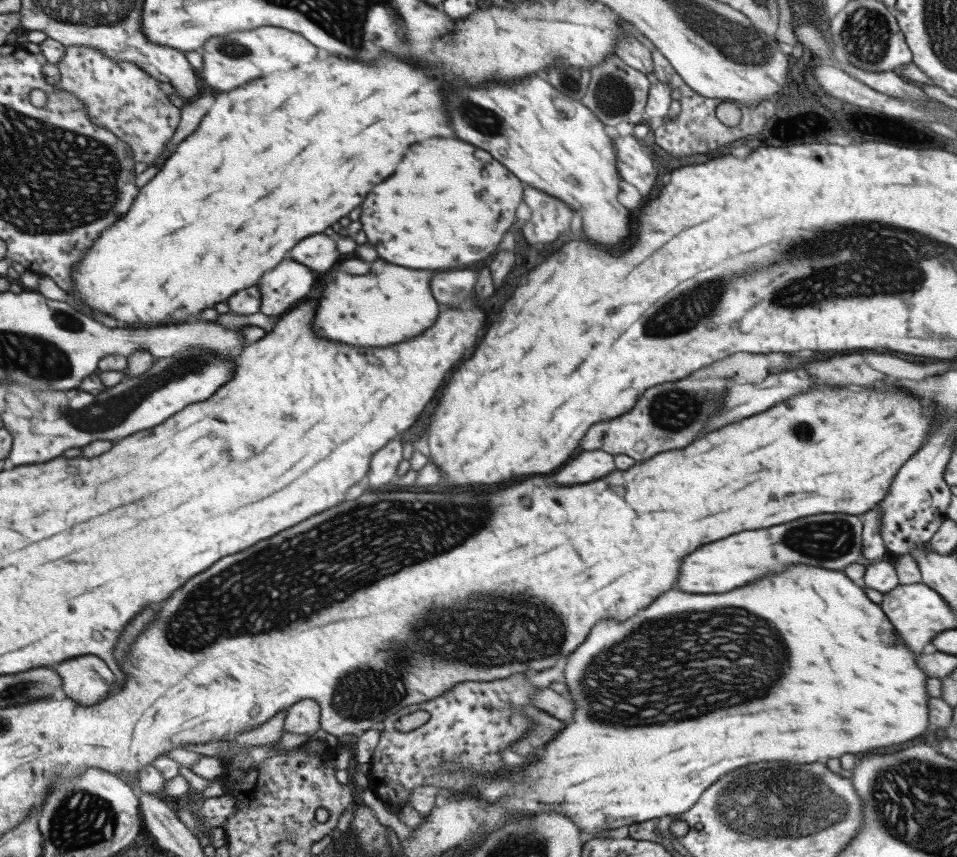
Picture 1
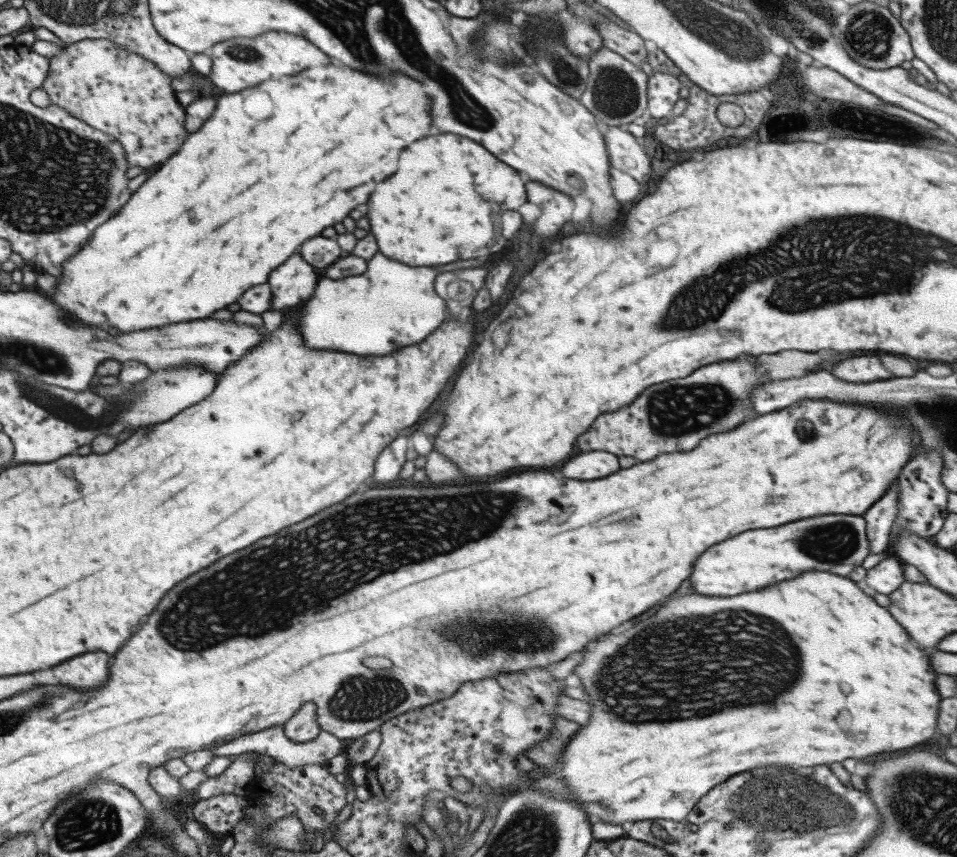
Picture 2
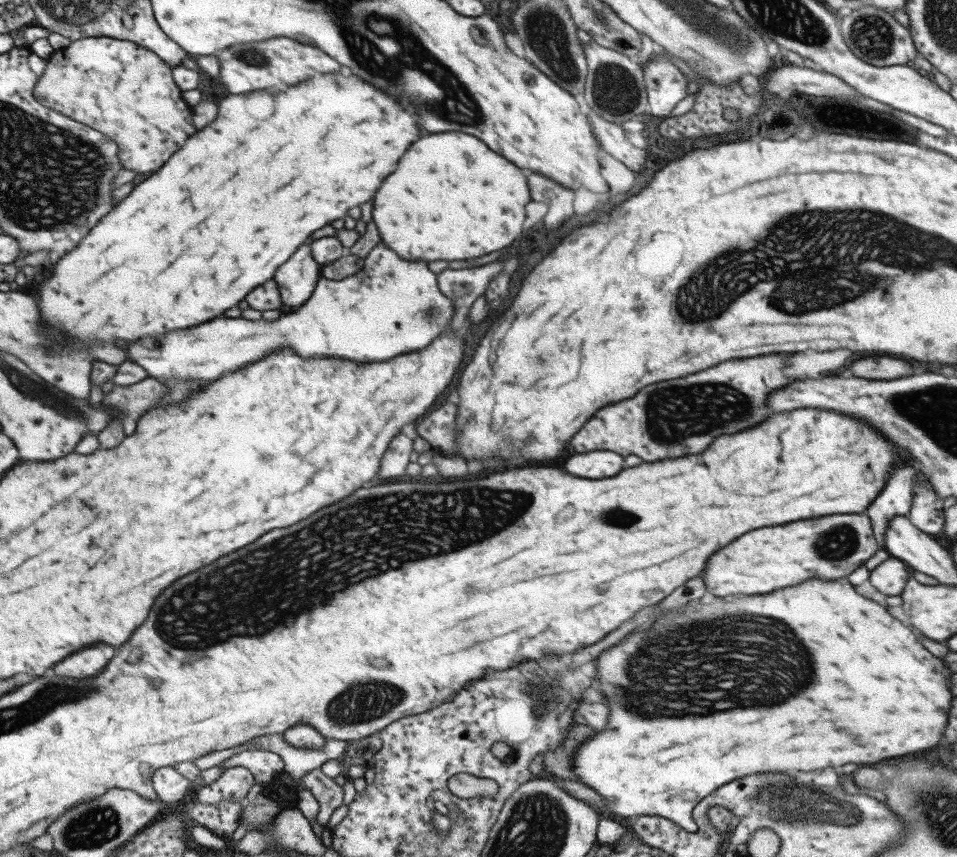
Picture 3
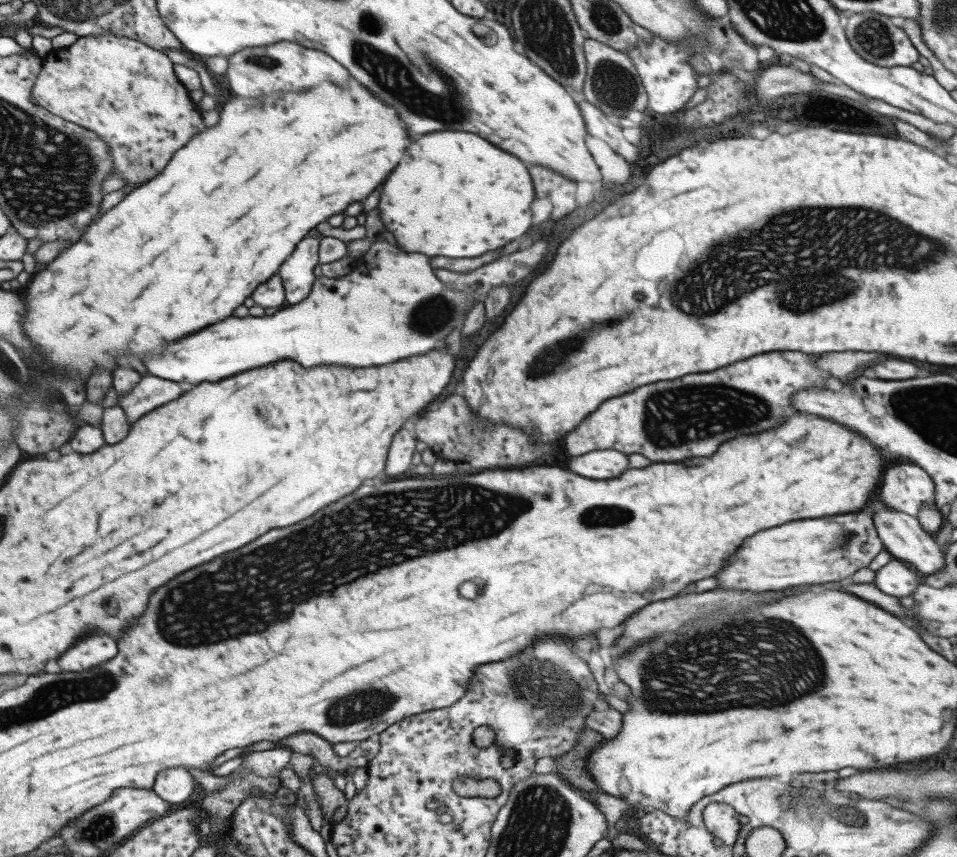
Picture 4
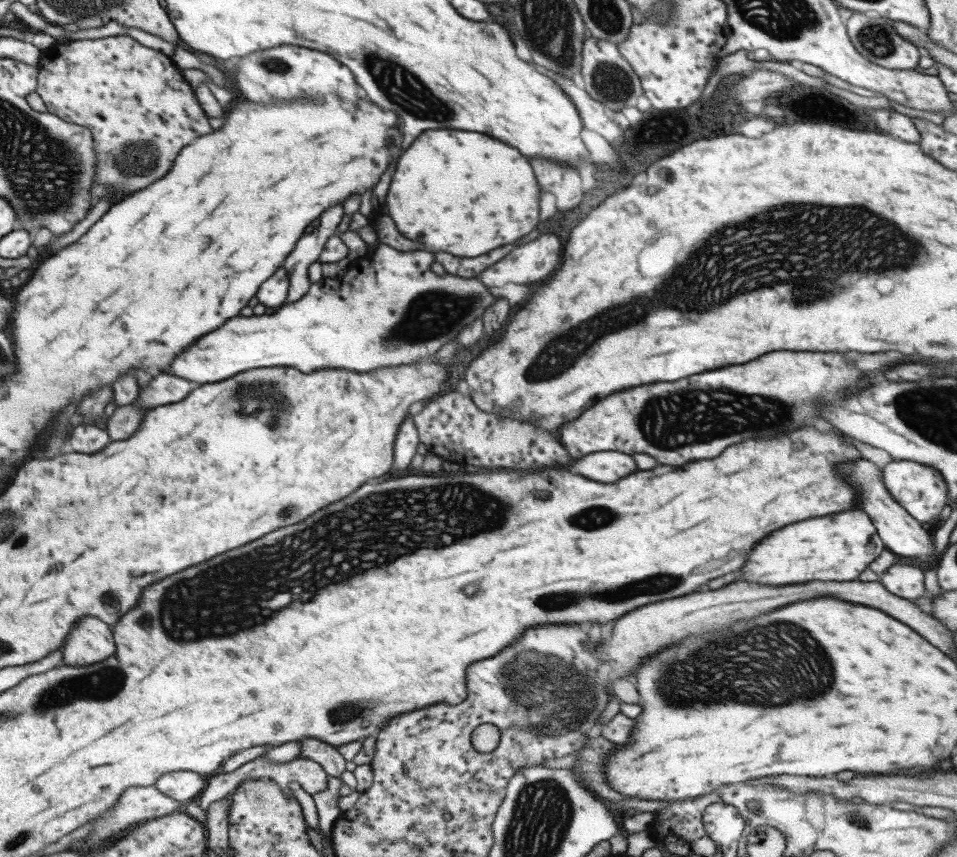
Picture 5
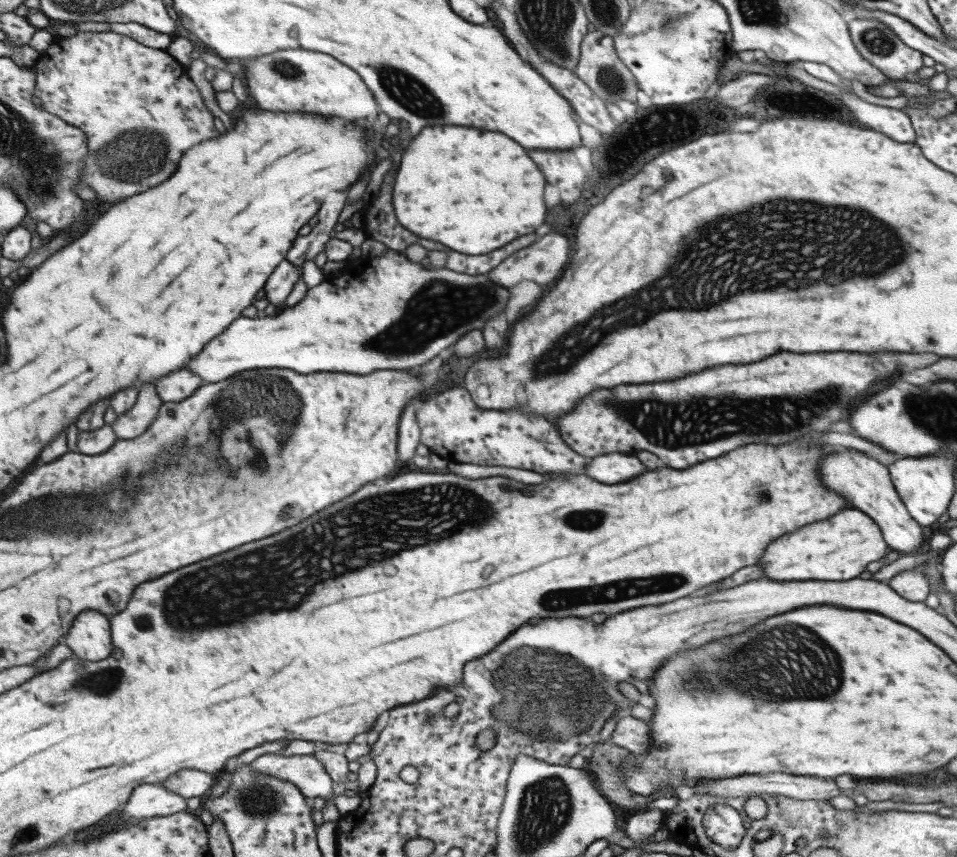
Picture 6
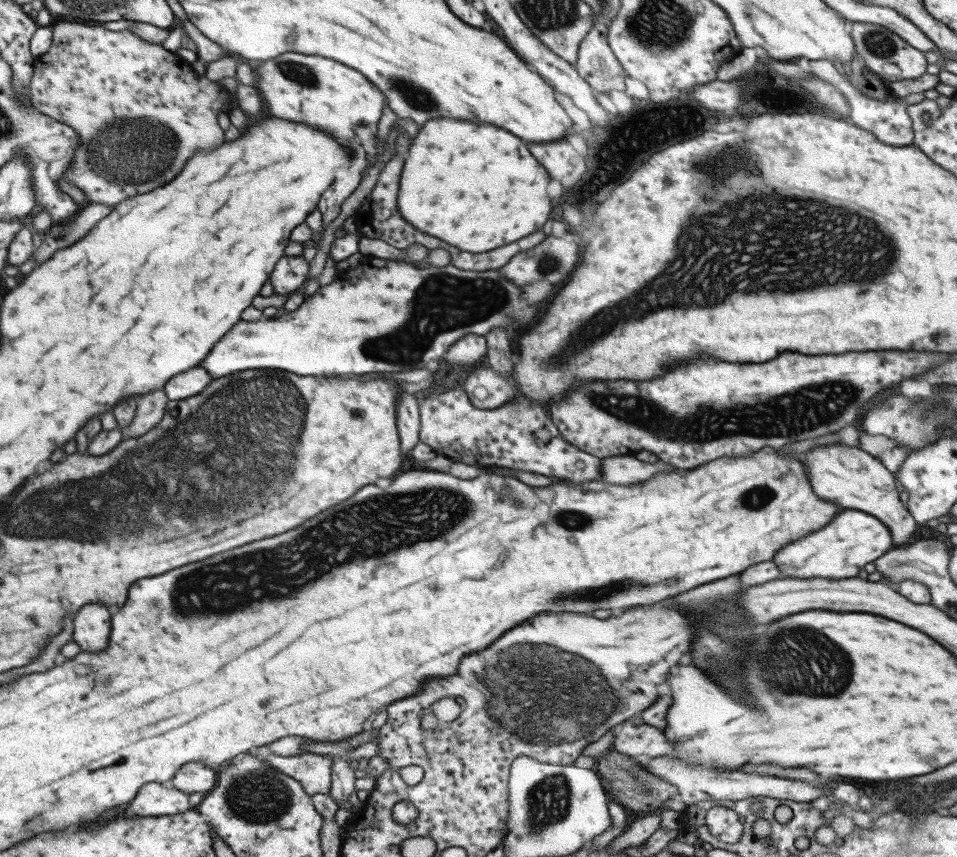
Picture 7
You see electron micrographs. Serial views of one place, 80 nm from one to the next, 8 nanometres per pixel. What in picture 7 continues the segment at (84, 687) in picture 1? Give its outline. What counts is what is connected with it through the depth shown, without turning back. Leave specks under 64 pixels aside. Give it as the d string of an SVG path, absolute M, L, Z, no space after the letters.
M89 604L74 616L73 641L81 644L82 651L99 652L107 648L109 612L101 604Z

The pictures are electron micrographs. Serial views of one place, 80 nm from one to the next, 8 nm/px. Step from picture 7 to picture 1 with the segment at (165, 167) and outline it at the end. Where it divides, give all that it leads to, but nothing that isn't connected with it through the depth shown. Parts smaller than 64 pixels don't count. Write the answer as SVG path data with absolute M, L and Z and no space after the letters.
M86 46L66 47L64 59L57 64L60 71L59 90L66 90L85 102L89 120L101 128L109 129L120 137L132 151L132 159L147 165L160 160L165 142L172 139L180 119L180 109L175 108L167 95L159 90L159 81L149 76L133 61L122 61L107 56L104 52Z

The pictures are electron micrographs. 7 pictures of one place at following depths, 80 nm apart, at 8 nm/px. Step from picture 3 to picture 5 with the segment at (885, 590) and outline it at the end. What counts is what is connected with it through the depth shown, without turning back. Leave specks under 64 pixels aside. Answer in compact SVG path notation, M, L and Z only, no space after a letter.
M893 563L879 575L878 581L885 590L905 600L919 598L924 591L923 570L912 563Z

